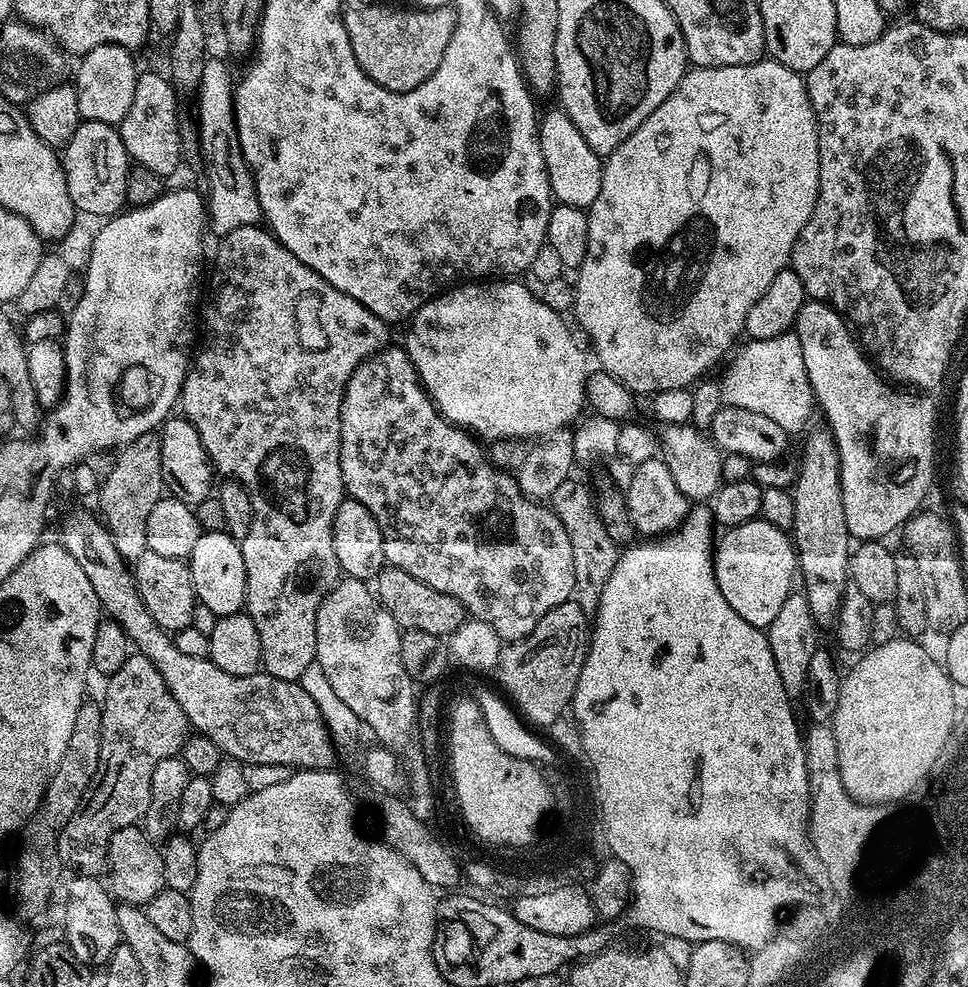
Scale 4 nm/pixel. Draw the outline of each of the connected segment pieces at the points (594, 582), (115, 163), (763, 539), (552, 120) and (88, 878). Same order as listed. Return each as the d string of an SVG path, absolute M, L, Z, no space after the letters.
M570 478L554 490L550 507L556 517L566 526L566 534L570 534L570 551L574 554L574 576L576 577L576 590L574 599L578 606L586 613L595 613L602 590L614 574L614 566L618 562L621 549L612 541L610 534L606 534L606 526L600 521L596 513L596 501L593 493L588 493L584 484L579 484L576 478Z
M81 120L74 138L62 149L66 186L77 213L111 218L125 207L130 157L119 131L106 122Z
M759 518L750 522L742 522L742 526L734 526L723 533L724 537L719 537L714 548L712 565L714 574L718 582L718 590L722 590L722 598L730 602L734 614L742 618L745 622L750 622L750 626L763 628L765 630L774 622L774 617L778 614L778 609L782 602L786 602L788 595L794 591L794 585L798 580L798 553L796 545L789 533L782 531L778 526L770 526L770 522Z
M553 106L545 116L543 113L538 131L542 158L546 162L546 174L555 203L586 210L594 198L598 198L598 190L602 190L602 158L590 146L590 142L582 138L578 126L570 122L570 118L559 106Z
M80 874L77 877L68 888L68 901L64 904L64 939L71 952L85 966L103 966L122 942L118 930L117 901L103 879L92 874Z

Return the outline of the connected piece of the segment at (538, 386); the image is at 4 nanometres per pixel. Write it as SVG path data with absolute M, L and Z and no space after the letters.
M519 279L460 282L427 300L411 317L407 325L408 337L402 341L402 347L415 366L428 397L451 424L467 428L484 442L528 442L567 429L571 420L581 419L580 411L586 408L590 367L564 320L567 319L550 310L546 302L538 302L538 298L530 294L527 283Z

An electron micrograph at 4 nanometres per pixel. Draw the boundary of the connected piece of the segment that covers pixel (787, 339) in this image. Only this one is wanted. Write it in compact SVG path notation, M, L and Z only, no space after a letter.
M795 331L778 334L778 338L749 339L747 343L719 383L724 404L754 410L754 414L766 414L766 418L778 422L789 434L803 433L809 427L812 408L814 412L814 397L810 378L806 378L806 362L802 362L802 344Z

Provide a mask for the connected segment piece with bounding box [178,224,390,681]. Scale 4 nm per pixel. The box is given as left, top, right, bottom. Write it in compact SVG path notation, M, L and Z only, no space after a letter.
M243 224L237 228L229 228L223 233L220 245L216 248L216 261L212 264L212 297L208 305L202 308L202 335L194 352L188 374L180 391L179 411L184 419L191 422L194 430L198 430L198 438L202 438L202 446L206 446L208 459L213 469L221 472L221 477L237 480L250 494L250 502L254 506L254 522L250 526L250 534L240 541L242 558L246 562L246 598L244 608L248 617L258 626L258 638L262 638L263 671L274 678L299 681L310 665L316 663L316 612L329 592L336 589L342 579L338 554L334 552L334 514L338 514L338 506L346 498L342 482L342 466L340 465L340 407L348 379L354 370L366 358L389 347L389 325L378 318L362 302L350 298L350 294L342 294L330 282L326 282L310 266L298 262L286 246L277 242L276 237L267 227L254 224Z

